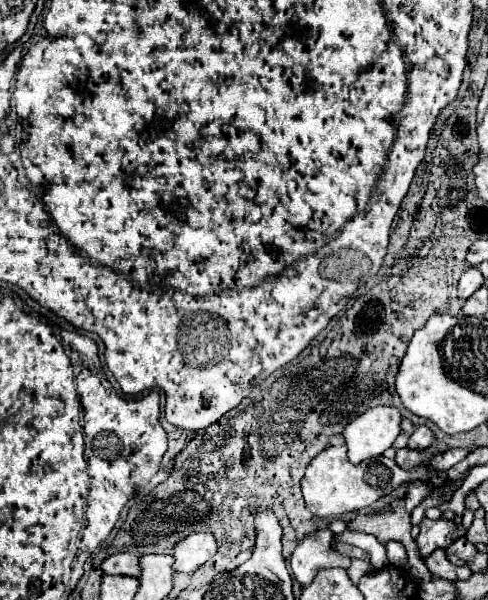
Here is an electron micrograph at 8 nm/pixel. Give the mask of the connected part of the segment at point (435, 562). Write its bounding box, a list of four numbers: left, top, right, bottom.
[426,549,472,581]

